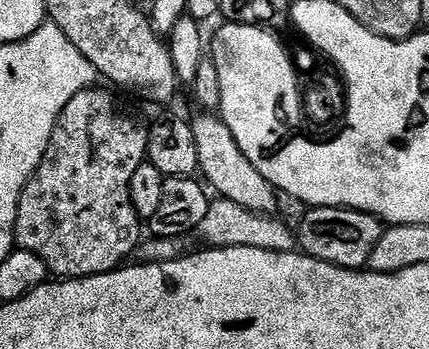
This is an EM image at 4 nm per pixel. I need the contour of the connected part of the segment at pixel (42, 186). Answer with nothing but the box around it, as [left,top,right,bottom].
[16,87,148,280]

